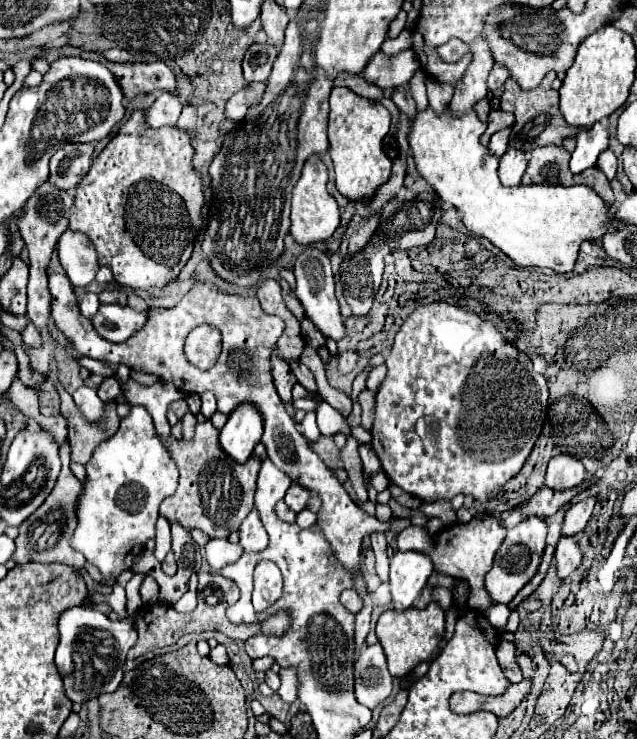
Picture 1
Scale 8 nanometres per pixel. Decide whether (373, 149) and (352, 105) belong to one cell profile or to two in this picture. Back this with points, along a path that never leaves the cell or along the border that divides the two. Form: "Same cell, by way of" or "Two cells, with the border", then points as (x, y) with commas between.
Same cell, by way of (355, 131), (360, 115)

